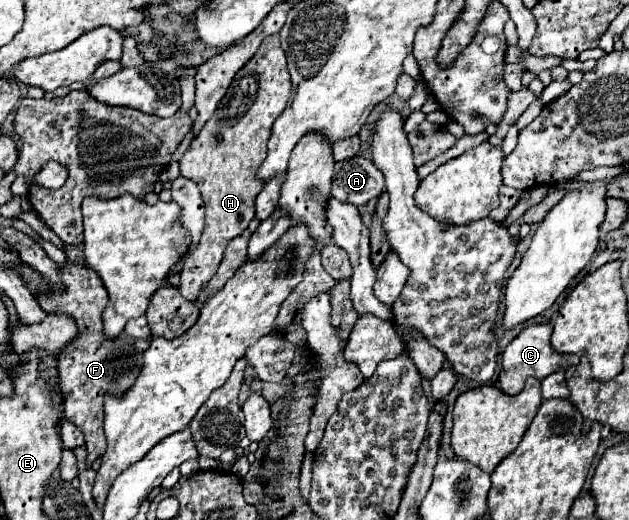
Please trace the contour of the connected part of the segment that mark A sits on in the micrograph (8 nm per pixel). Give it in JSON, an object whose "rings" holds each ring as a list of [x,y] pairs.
{"rings":[[[353,156],[335,164],[331,196],[339,202],[363,206],[371,198],[377,198],[385,188],[383,174],[375,164],[363,156]]]}

